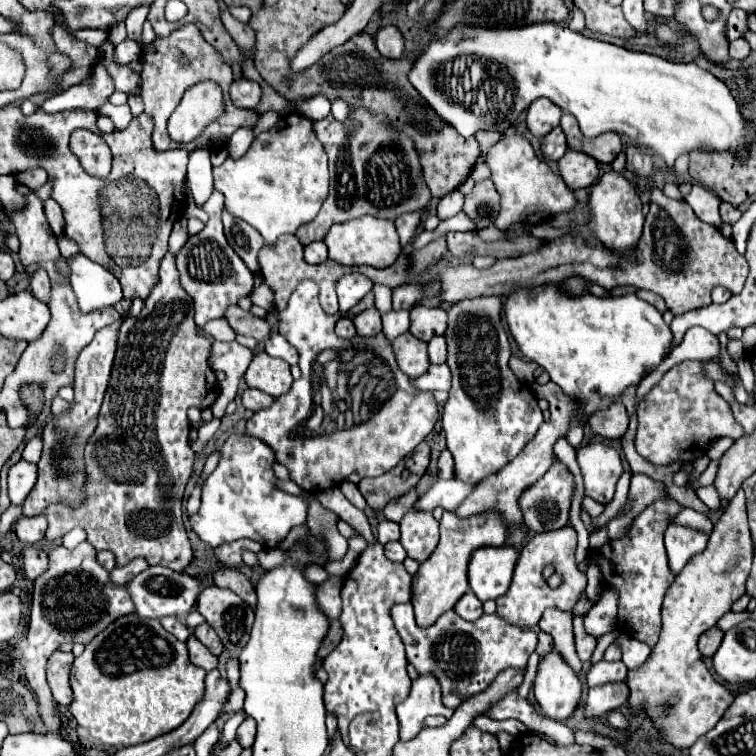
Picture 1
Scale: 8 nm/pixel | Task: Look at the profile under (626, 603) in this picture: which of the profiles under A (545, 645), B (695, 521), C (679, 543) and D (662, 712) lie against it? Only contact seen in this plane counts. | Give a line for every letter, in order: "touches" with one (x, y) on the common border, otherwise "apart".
A: apart
B: touches (675, 515)
C: touches (666, 550)
D: touches (660, 612)

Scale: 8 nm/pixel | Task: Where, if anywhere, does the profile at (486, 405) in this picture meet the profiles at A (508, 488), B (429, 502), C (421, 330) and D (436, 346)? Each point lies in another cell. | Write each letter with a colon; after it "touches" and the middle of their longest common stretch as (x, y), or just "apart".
A: touches (515, 455)
B: touches (466, 481)
C: touches (446, 320)
D: touches (446, 348)

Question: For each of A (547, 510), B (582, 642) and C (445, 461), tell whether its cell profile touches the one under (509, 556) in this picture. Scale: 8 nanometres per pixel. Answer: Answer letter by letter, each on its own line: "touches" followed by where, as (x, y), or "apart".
A: apart
B: apart
C: apart

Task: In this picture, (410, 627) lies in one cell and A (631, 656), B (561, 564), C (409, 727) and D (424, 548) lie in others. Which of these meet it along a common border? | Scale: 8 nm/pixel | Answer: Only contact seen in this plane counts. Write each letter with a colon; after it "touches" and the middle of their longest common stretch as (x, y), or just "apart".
A: apart
B: touches (512, 624)
C: touches (440, 689)
D: apart

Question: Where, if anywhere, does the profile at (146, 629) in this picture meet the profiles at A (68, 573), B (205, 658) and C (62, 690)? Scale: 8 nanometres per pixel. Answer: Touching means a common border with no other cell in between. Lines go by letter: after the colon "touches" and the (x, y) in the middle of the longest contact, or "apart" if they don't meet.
A: touches (109, 624)
B: touches (191, 661)
C: touches (70, 684)

